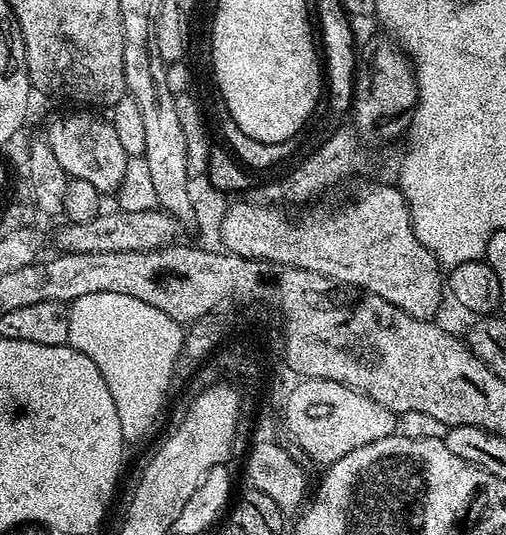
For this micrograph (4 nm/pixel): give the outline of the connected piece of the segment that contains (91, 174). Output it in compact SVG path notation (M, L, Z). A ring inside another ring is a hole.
M84 111L53 119L47 126L45 141L49 148L53 148L53 156L57 156L57 164L61 164L64 174L88 181L102 194L114 193L124 178L129 156L118 142L117 132L113 131L110 121Z

